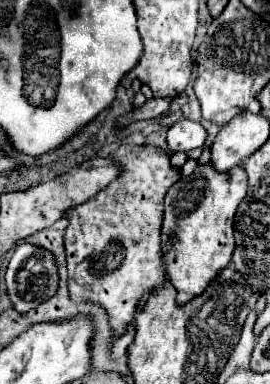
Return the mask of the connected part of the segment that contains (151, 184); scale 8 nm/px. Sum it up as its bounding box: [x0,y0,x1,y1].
[64,144,178,342]

